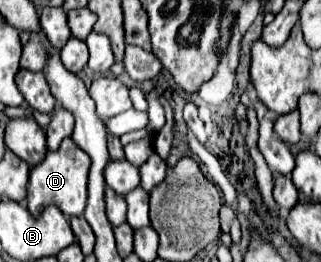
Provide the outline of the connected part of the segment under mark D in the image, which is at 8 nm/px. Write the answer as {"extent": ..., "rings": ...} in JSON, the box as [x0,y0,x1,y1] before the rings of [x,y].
{"extent":[27,138,89,216],"rings":[[[65,138],[55,152],[47,152],[45,160],[31,168],[29,172],[29,186],[27,186],[27,208],[33,216],[39,216],[41,210],[49,204],[55,204],[65,216],[81,216],[85,210],[87,198],[87,176],[89,176],[89,156],[79,150],[79,146]]]}

